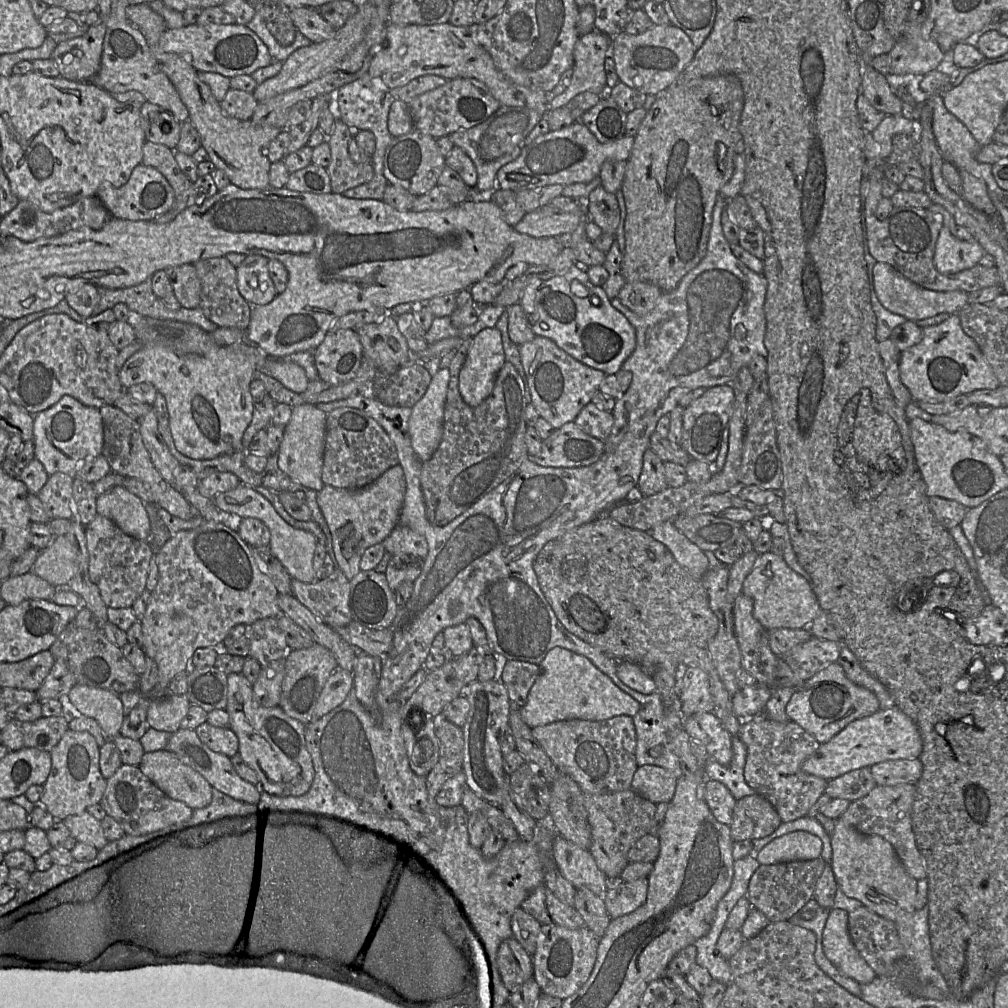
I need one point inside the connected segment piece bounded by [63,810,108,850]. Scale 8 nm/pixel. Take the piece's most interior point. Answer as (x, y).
(85, 828)

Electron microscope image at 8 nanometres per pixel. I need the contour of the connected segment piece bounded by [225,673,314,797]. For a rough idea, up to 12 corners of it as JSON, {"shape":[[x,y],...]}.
{"shape":[[227,675],[229,728],[258,788],[309,791],[306,725]]}

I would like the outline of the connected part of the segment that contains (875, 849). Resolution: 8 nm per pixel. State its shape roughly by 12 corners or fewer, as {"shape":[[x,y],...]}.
{"shape":[[841,819],[831,866],[847,897],[894,923],[918,881],[893,846]]}

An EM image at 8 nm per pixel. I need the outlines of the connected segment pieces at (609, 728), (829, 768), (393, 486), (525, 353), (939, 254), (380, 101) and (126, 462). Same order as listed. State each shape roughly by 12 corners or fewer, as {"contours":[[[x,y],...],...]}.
{"contours":[[[631,716],[531,733],[583,793],[632,789]],[[893,707],[849,723],[802,770],[829,781],[917,759],[915,723]],[[399,464],[364,487],[324,485],[317,504],[351,580],[399,524]],[[536,335],[519,351],[531,402],[555,429],[606,377]],[[943,227],[933,262],[955,274],[985,254],[978,242],[960,240]],[[368,74],[336,90],[337,117],[351,130],[371,131],[374,176],[345,191],[382,200],[384,156],[393,136],[390,90]],[[99,408],[102,456],[173,516],[199,515],[154,466],[139,421]]]}

